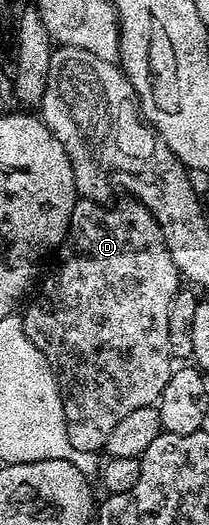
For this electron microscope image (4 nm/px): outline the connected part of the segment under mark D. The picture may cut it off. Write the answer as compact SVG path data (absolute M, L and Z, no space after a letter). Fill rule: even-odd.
M130 198L120 199L110 206L98 200L76 199L67 227L67 236L57 249L58 256L55 269L48 274L47 281L43 284L43 293L28 306L27 312L22 313L23 325L29 342L33 342L37 350L41 350L59 381L59 397L63 403L63 417L67 423L69 442L73 442L73 446L82 452L98 453L106 445L109 434L113 434L113 426L117 426L121 418L133 414L133 410L158 405L161 390L165 390L165 382L169 382L173 371L173 357L169 346L169 302L173 302L173 298L181 291L181 277L177 266L173 266L171 252L161 234L161 226L144 204Z

